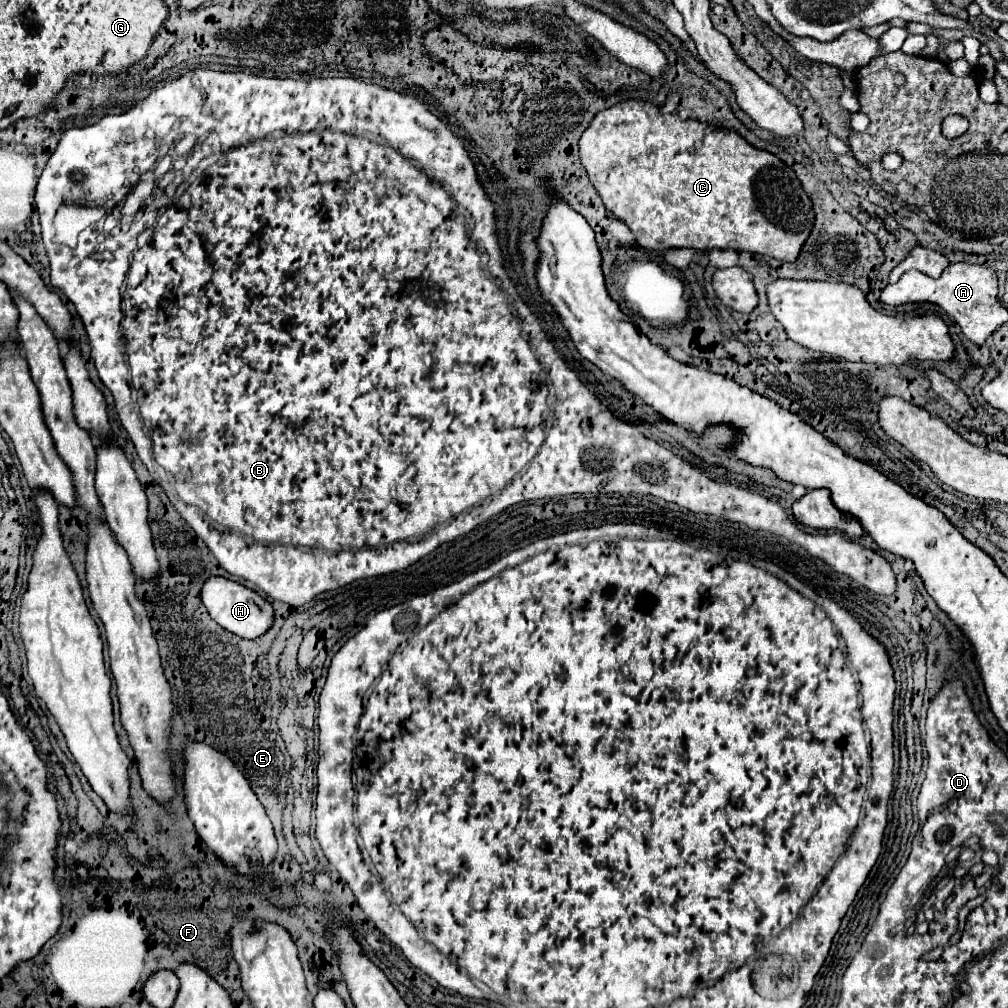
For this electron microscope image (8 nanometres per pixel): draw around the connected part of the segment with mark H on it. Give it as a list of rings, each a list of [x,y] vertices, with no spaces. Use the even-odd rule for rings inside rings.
[[[212,576],[210,580],[206,580],[206,584],[202,586],[202,602],[204,602],[210,618],[218,626],[222,626],[224,630],[228,630],[240,638],[246,638],[246,640],[254,640],[254,638],[262,636],[274,624],[274,608],[268,600],[264,600],[254,590],[250,590],[242,584],[220,578],[220,576]]]

